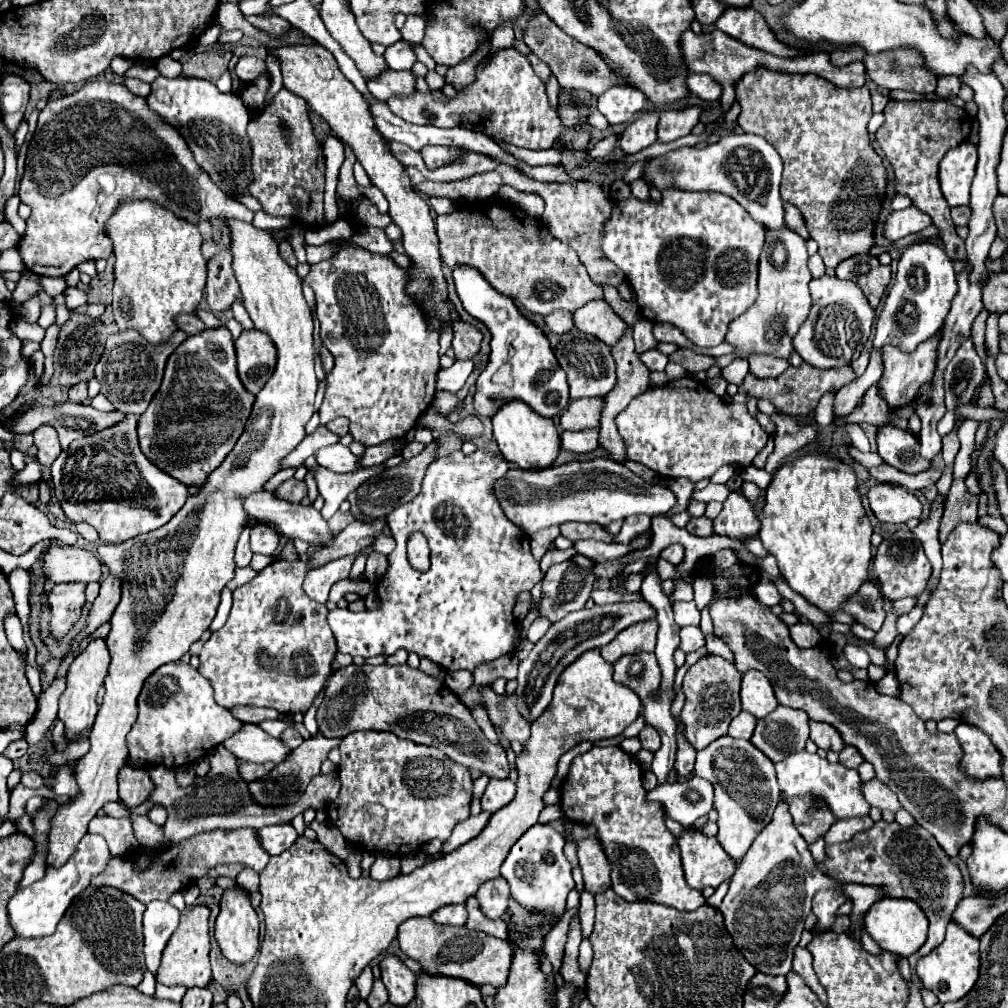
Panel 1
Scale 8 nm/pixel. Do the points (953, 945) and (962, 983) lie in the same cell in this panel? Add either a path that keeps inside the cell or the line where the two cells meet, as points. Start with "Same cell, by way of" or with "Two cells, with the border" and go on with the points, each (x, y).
Same cell, by way of (959, 964)

